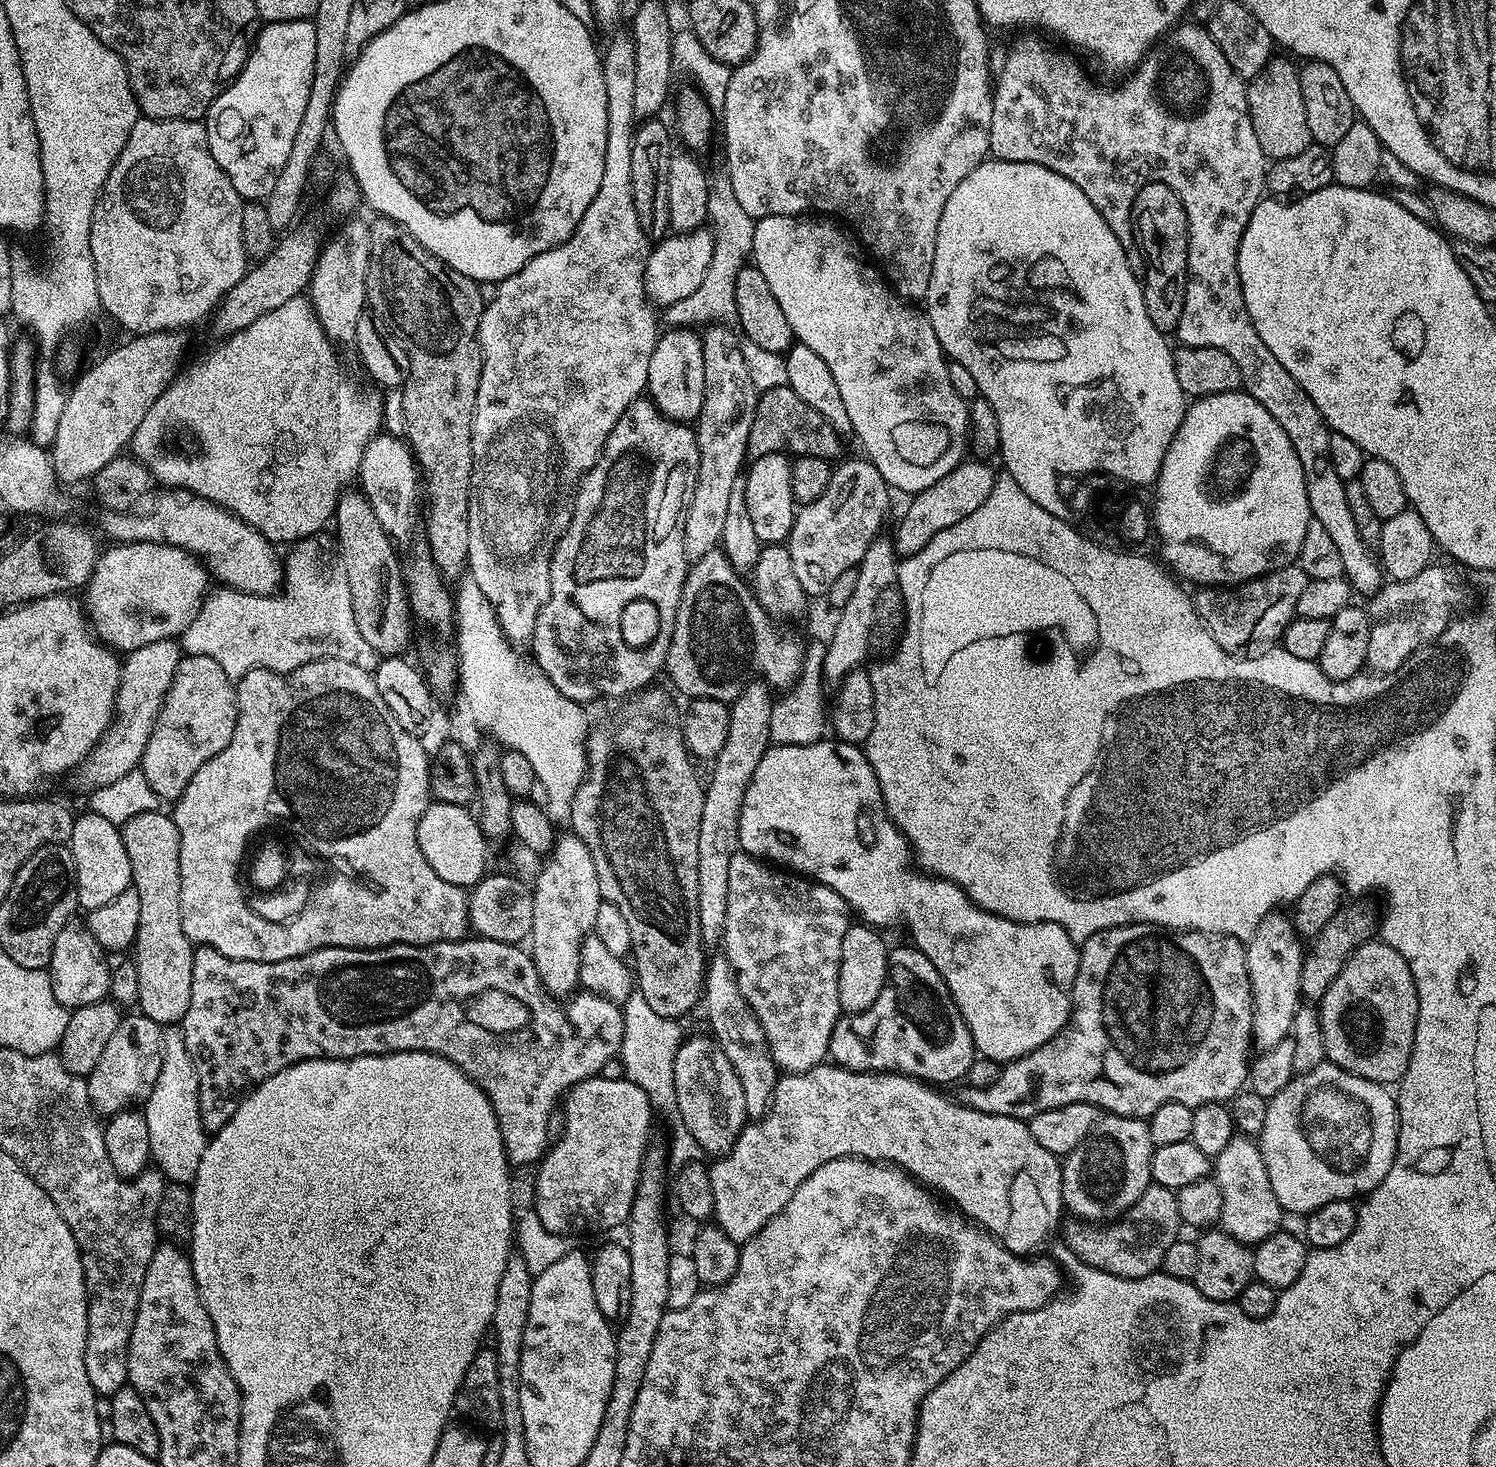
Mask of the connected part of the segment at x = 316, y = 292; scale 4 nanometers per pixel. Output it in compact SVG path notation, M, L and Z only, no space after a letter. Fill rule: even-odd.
M349 219L332 237L323 241L320 257L306 289L324 335L333 342L355 341L356 324L366 312L366 274L370 262L370 234L365 221Z

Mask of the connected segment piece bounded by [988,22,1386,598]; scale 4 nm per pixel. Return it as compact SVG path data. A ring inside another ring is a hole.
M1181 22L1177 24L1175 28L1169 31L1167 36L1157 40L1149 48L1148 53L1140 59L1139 64L1127 73L1124 79L1128 80L1114 85L1113 88L1103 88L1102 85L1095 84L1080 69L1080 64L1074 57L1067 56L1064 52L1055 52L1054 49L1047 48L1039 40L1039 38L1041 39L1039 35L1021 35L1024 37L1009 50L1008 57L1005 58L1004 65L1000 68L1000 76L998 72L994 80L988 151L997 160L1041 164L1066 178L1070 178L1070 182L1074 182L1074 186L1078 186L1078 190L1082 190L1082 194L1086 194L1086 198L1090 198L1090 202L1094 202L1094 210L1098 210L1098 214L1102 214L1102 218L1106 218L1106 226L1110 226L1110 230L1114 230L1114 234L1118 234L1118 238L1126 250L1126 262L1130 262L1130 270L1137 274L1143 273L1146 263L1145 253L1143 251L1140 253L1140 248L1136 245L1139 244L1137 237L1132 235L1132 203L1138 194L1138 190L1143 184L1157 180L1171 186L1178 194L1178 198L1182 198L1182 206L1188 215L1188 235L1186 237L1188 285L1186 286L1186 306L1182 306L1182 322L1178 322L1174 333L1175 339L1180 339L1179 343L1186 348L1210 346L1214 350L1226 350L1226 354L1230 354L1230 358L1234 358L1235 364L1238 365L1238 370L1242 370L1243 391L1249 392L1258 402L1262 402L1262 406L1266 406L1266 410L1270 410L1270 418L1274 418L1274 422L1278 422L1282 426L1282 430L1286 430L1286 434L1294 446L1294 454L1298 454L1298 462L1302 462L1302 474L1306 478L1306 498L1312 511L1312 519L1322 522L1324 529L1330 533L1330 539L1334 541L1338 551L1340 551L1342 566L1344 567L1344 579L1352 585L1353 593L1360 595L1361 592L1364 598L1371 598L1385 583L1386 577L1383 568L1380 566L1377 553L1362 538L1362 534L1358 534L1358 526L1354 526L1354 514L1350 514L1350 506L1346 502L1346 482L1342 478L1338 478L1338 473L1334 471L1334 462L1330 462L1330 438L1332 437L1332 432L1328 425L1325 424L1318 406L1314 406L1314 402L1310 402L1306 390L1302 390L1302 386L1298 386L1298 382L1294 382L1294 378L1290 378L1290 370L1286 370L1286 366L1282 366L1282 362L1278 362L1278 358L1274 358L1274 354L1270 354L1270 346L1266 346L1266 342L1262 342L1262 338L1258 338L1258 330L1254 330L1254 326L1250 322L1250 314L1246 310L1246 302L1242 298L1240 279L1236 269L1236 251L1240 245L1244 227L1250 222L1250 214L1254 214L1254 210L1259 206L1266 192L1264 183L1266 157L1262 146L1258 146L1258 134L1254 134L1254 126L1250 122L1248 89L1245 81L1241 80L1240 75L1232 69L1230 62L1226 62L1226 54L1222 54L1218 42L1214 42L1214 38L1209 34L1207 27L1203 23L1188 23Z

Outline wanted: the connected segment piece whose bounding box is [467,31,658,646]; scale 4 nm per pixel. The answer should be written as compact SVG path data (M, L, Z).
M617 31L612 41L608 44L608 49L602 52L602 74L606 82L606 164L602 166L602 186L598 186L598 194L594 194L594 202L590 202L590 206L586 206L586 214L582 214L582 222L578 222L578 226L574 230L574 234L566 242L562 242L558 246L554 246L550 250L546 250L542 254L538 254L526 266L522 266L522 270L518 270L514 275L507 276L496 284L496 293L492 301L485 303L484 313L480 319L480 357L482 358L482 370L480 381L478 382L478 394L476 395L476 405L474 406L474 426L472 427L472 473L470 474L470 550L468 551L468 567L467 571L474 578L474 582L478 582L478 586L482 590L482 594L486 594L486 598L490 602L490 606L494 606L498 622L504 631L504 637L511 640L513 645L520 646L520 643L531 641L534 634L534 622L538 618L538 614L542 610L542 606L550 598L550 562L552 561L552 552L556 549L556 543L560 541L564 531L568 528L568 523L572 517L572 502L574 493L580 483L580 479L588 473L591 468L596 465L598 458L602 454L602 450L606 446L606 438L610 438L610 430L614 430L614 426L618 422L618 418L622 418L622 414L629 408L634 401L641 399L642 393L648 386L648 375L650 374L650 358L654 354L654 346L658 339L658 327L656 328L656 320L658 324L658 316L654 311L650 298L644 292L644 271L646 270L646 262L650 251L650 241L646 233L642 230L642 222L638 222L638 210L634 210L634 190L630 182L630 150L634 146L634 138L636 137L636 115L634 114L634 42L631 35L627 31Z

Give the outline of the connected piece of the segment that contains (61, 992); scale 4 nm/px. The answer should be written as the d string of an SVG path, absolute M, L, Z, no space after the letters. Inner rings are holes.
M78 920L69 921L55 938L48 967L51 986L58 1002L69 1010L75 1010L105 999L108 996L111 980L111 967L105 959L107 957L103 948L90 934L87 925L81 921L78 923Z

